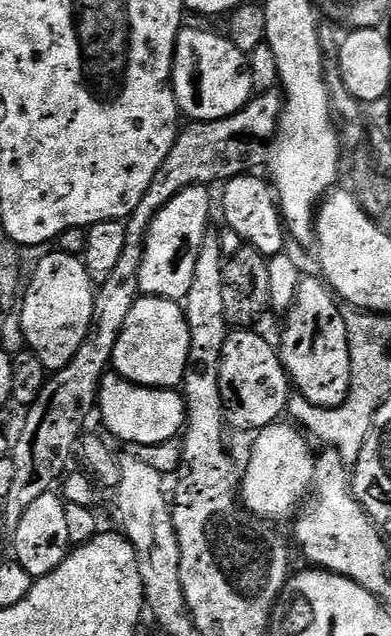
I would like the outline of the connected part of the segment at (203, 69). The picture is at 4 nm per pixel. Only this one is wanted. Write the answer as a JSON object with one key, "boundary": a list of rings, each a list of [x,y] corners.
{"boundary":[[[182,27],[173,55],[173,93],[182,117],[190,116],[193,122],[226,120],[255,95],[246,53],[237,49],[228,35]]]}

